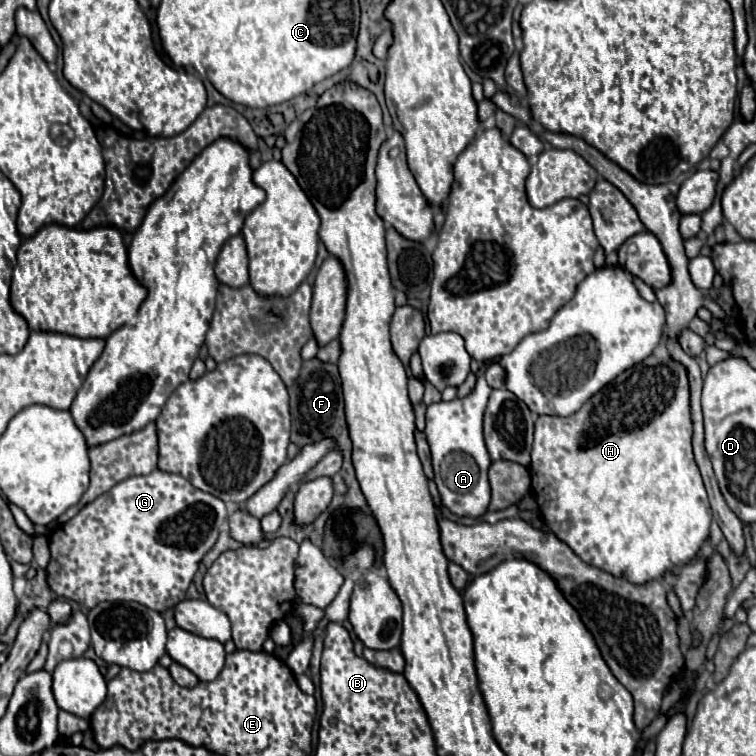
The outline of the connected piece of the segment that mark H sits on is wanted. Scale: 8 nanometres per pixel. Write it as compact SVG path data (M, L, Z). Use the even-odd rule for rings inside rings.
M660 346L652 356L648 356L644 362L624 370L620 376L614 378L614 384L610 382L600 392L596 392L578 412L570 416L540 416L534 422L534 446L530 454L530 476L532 476L532 492L538 502L538 510L544 516L546 526L562 540L566 542L578 558L582 558L590 566L598 566L604 572L610 572L614 576L626 578L634 584L646 584L650 580L662 580L668 570L674 566L686 566L696 558L696 552L700 546L708 540L710 534L710 522L712 522L712 510L708 504L708 496L702 484L702 476L698 474L698 466L694 466L694 454L692 454L692 422L690 422L690 390L688 390L688 378L686 370L682 370L680 362L674 362L666 350Z

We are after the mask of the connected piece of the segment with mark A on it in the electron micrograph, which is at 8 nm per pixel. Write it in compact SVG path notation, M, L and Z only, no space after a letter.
M484 376L476 380L474 390L464 398L454 398L452 402L436 402L426 410L426 438L432 454L434 482L440 492L440 500L456 516L478 518L486 512L490 502L488 468L490 454L482 436L482 416L492 388L486 384Z

